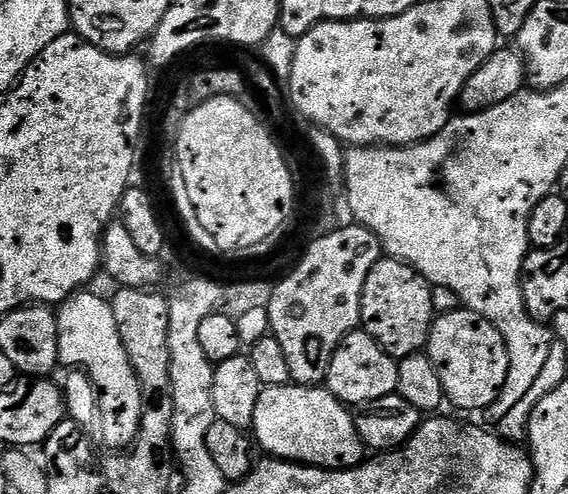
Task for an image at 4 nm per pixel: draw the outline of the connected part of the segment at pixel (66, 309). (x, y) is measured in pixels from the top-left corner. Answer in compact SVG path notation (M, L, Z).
M80 290L68 300L64 300L57 308L57 350L59 362L64 369L82 370L91 379L91 385L97 393L97 425L103 431L103 440L108 444L108 449L123 450L134 444L139 434L139 423L143 421L145 407L145 393L139 384L137 374L129 362L129 354L121 342L121 334L117 330L117 318L113 318L110 299L98 296L92 290Z

